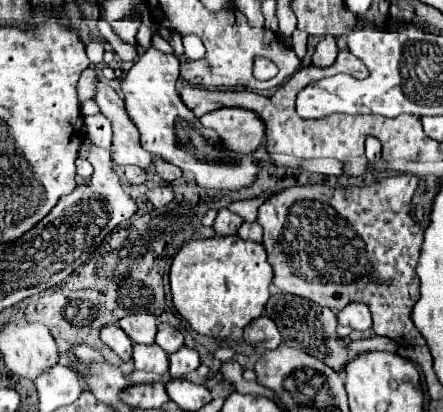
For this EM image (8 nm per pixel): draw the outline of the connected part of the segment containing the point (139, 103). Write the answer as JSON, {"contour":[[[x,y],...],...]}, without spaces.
{"contour":[[[147,48],[139,64],[133,64],[129,74],[121,80],[125,98],[125,112],[141,132],[141,146],[153,154],[189,172],[201,188],[213,190],[239,190],[251,184],[259,172],[257,162],[251,156],[229,152],[221,146],[219,136],[203,128],[199,118],[183,104],[177,92],[179,60],[173,54],[165,54],[157,48]]]}

